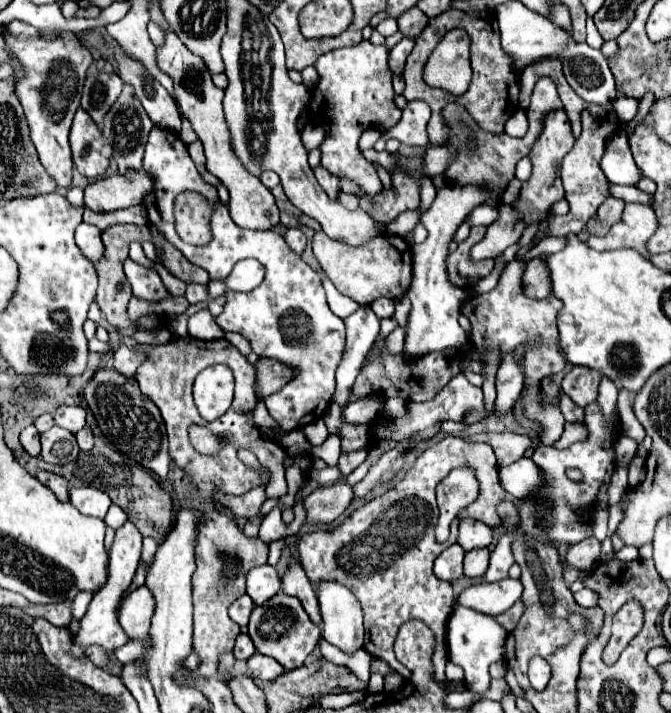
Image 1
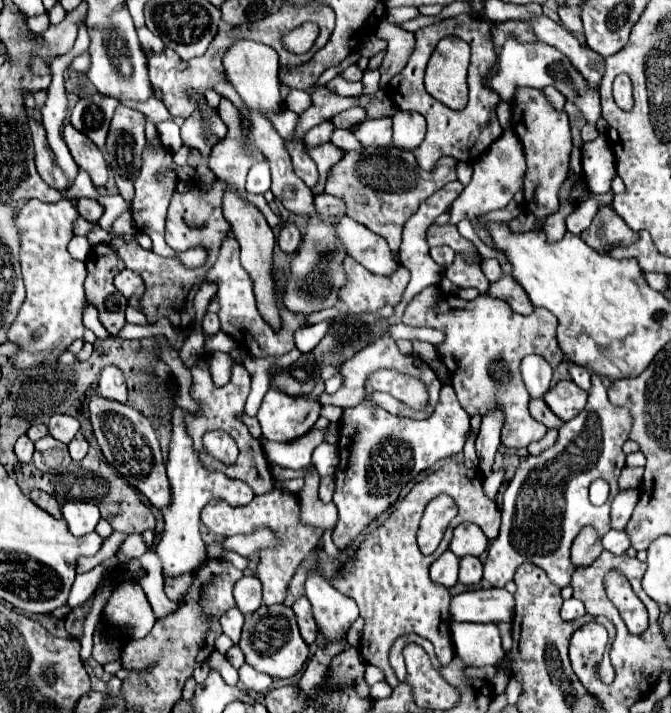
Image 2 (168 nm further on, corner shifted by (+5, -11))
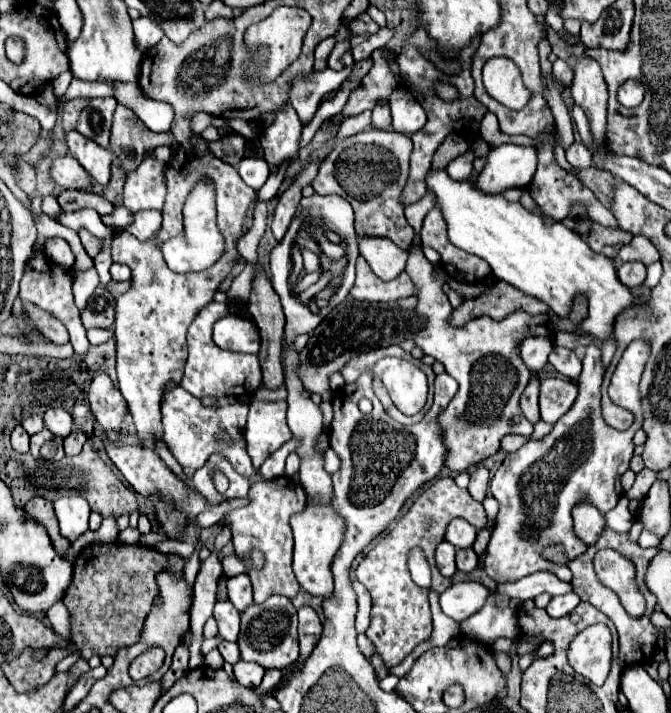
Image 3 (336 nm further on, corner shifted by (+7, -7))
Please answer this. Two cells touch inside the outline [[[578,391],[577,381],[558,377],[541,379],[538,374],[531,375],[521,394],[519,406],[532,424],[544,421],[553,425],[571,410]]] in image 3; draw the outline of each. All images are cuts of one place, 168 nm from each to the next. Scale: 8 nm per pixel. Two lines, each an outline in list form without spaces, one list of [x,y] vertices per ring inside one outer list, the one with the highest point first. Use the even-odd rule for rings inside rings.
[[[531,375],[531,378],[526,385],[526,389],[523,390],[521,398],[519,400],[519,406],[524,413],[524,417],[527,418],[532,424],[540,421],[539,412],[539,389],[541,384],[541,378],[539,375]]]
[[[547,377],[541,379],[539,389],[540,421],[556,424],[568,410],[571,410],[578,396],[577,381]]]

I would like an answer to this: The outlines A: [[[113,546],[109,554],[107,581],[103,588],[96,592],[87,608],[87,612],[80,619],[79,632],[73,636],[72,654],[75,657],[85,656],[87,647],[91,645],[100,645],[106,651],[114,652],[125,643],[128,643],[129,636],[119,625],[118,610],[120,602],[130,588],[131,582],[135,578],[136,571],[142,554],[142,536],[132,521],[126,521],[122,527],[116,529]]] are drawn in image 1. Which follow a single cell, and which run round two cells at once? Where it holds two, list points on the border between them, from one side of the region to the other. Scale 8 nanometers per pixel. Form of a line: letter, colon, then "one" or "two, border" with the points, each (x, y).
A: one

